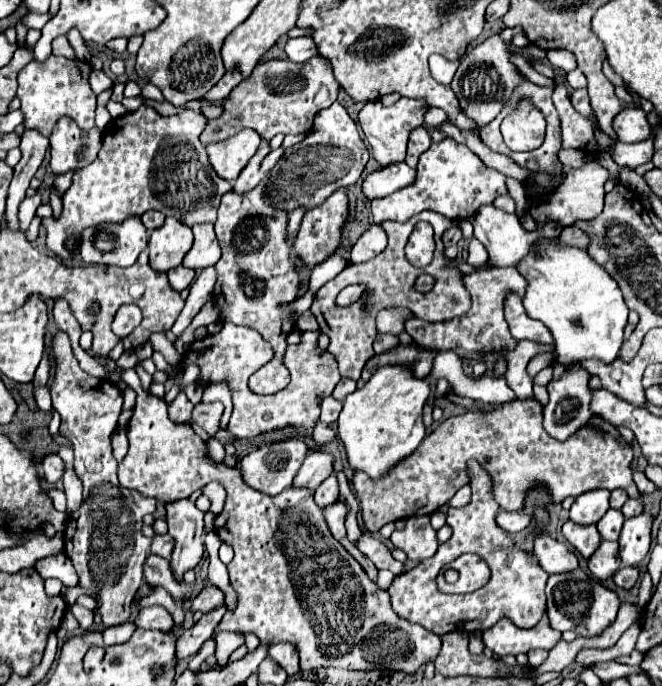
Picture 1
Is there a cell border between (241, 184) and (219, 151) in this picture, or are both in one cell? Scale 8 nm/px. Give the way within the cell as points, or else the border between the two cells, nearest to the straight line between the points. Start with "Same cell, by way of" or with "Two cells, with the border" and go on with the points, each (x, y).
Two cells, with the border (233, 183), (240, 175), (240, 172), (246, 167), (246, 164), (252, 159), (252, 156), (256, 154), (263, 139)

